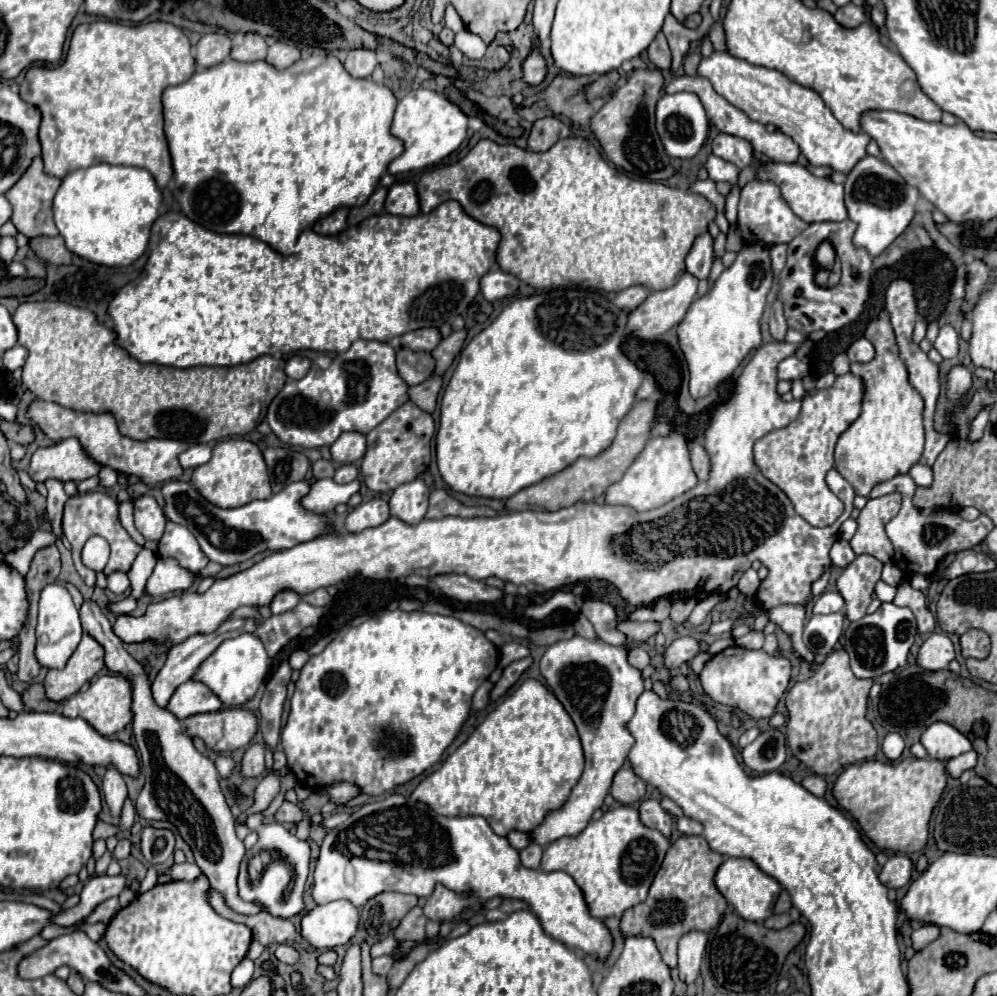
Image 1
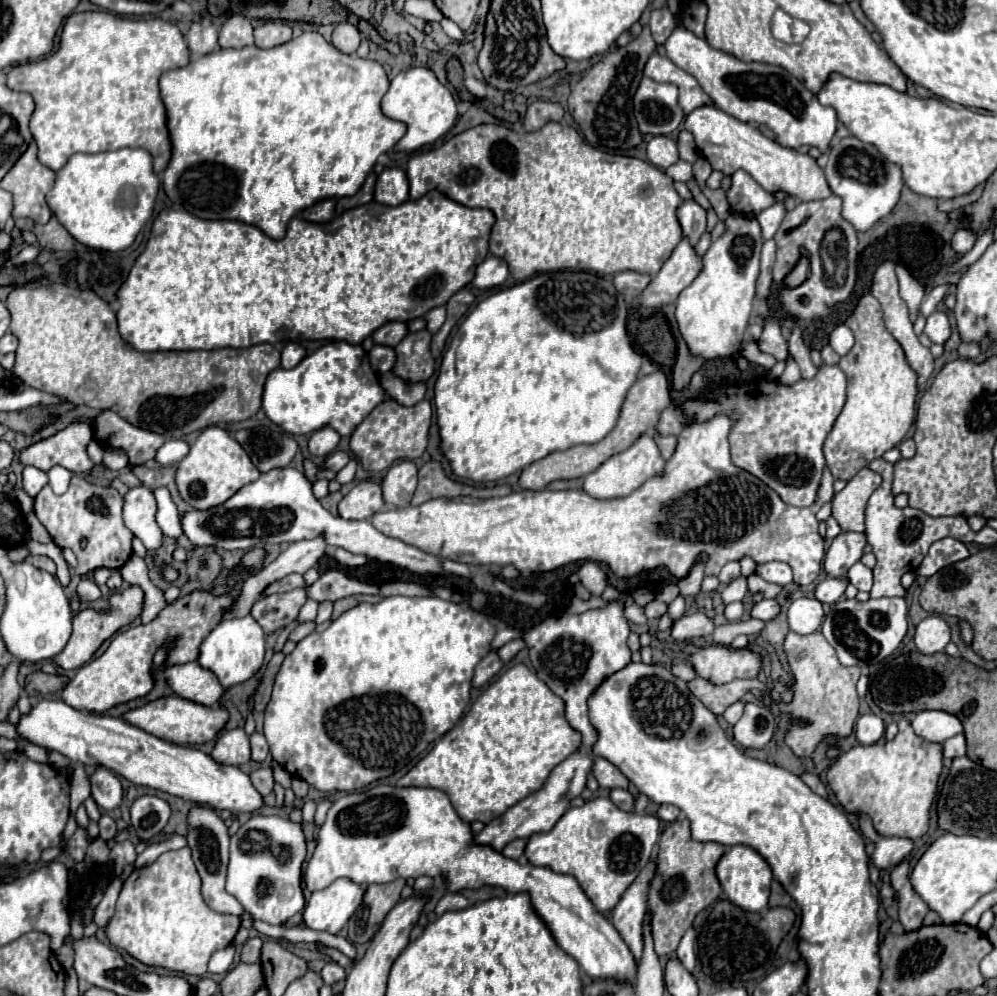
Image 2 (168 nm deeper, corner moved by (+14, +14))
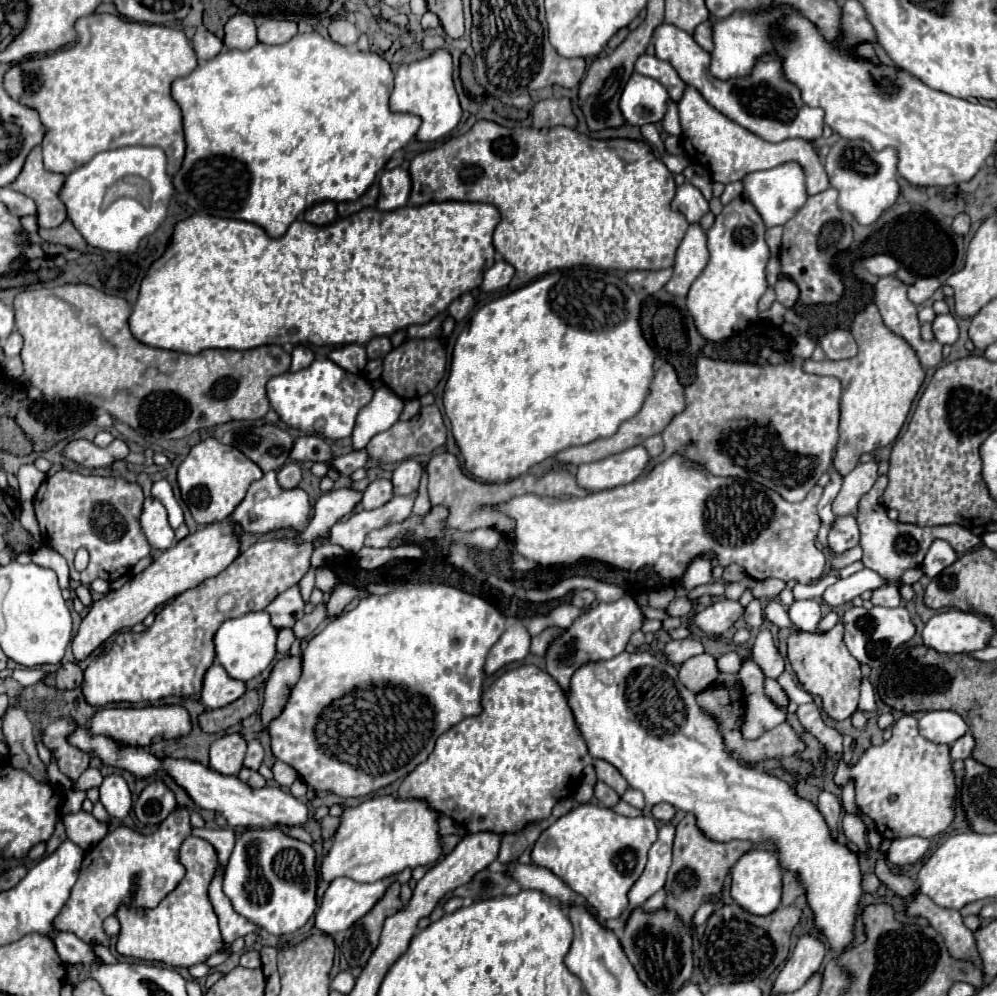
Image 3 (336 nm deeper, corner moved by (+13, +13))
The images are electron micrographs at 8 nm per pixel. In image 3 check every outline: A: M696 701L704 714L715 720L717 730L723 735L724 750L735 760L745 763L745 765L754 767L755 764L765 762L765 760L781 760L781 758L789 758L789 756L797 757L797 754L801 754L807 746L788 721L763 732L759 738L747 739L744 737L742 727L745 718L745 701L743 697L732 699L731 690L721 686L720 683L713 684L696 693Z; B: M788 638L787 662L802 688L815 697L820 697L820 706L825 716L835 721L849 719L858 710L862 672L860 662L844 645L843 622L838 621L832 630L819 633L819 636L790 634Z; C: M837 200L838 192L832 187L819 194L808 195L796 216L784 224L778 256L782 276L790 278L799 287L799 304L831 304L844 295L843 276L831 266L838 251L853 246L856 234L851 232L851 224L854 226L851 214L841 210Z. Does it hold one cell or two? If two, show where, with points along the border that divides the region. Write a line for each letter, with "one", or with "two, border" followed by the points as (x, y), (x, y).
A: one
B: one
C: one

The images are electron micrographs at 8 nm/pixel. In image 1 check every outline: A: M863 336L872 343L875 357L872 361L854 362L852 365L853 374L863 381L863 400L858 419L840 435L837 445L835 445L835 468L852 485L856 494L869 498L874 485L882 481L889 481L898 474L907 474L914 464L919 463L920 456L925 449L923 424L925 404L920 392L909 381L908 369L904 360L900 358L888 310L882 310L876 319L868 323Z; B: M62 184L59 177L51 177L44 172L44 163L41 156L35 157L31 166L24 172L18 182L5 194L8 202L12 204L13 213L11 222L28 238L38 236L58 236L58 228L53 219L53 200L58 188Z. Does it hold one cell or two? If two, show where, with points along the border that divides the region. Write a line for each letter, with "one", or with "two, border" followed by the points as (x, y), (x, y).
A: one
B: one

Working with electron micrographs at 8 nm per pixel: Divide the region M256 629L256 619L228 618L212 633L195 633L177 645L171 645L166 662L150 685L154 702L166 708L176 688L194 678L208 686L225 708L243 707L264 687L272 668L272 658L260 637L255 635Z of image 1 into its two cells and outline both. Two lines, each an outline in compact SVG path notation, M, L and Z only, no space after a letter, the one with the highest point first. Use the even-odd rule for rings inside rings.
M228 618L216 630L212 631L212 633L195 633L195 635L188 636L188 639L184 639L184 641L177 645L171 645L166 655L166 662L164 662L162 669L156 675L156 679L150 685L154 702L159 707L166 708L176 688L192 679L200 665L202 665L202 662L206 661L220 647L220 644L227 641L227 639L234 639L243 633L255 633L256 629L258 629L258 621L256 619Z
M243 633L220 644L220 647L202 662L193 678L208 686L220 698L225 708L243 707L264 687L271 672L271 663L272 658L260 637L255 633Z

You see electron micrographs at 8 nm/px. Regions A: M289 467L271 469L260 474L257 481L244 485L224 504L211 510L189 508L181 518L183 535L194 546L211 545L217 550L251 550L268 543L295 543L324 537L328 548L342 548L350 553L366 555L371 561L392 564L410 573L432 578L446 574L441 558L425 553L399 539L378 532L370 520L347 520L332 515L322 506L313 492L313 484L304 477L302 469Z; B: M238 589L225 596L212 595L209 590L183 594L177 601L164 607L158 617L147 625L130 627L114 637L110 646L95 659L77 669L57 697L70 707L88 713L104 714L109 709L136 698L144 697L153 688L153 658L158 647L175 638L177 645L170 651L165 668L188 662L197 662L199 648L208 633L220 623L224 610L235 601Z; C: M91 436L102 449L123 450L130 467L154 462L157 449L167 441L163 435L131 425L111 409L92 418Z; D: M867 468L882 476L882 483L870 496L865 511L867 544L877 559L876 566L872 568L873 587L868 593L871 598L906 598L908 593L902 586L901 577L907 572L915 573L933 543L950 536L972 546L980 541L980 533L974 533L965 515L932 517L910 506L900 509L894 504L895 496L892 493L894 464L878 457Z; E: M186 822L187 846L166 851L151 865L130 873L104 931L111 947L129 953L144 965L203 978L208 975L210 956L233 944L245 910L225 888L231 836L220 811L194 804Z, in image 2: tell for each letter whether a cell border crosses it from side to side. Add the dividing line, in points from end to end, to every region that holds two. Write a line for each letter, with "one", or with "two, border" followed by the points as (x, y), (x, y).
A: one
B: one
C: one
D: one
E: two, border (187, 845), (192, 862), (200, 878), (200, 892), (203, 900), (213, 910), (240, 916)

